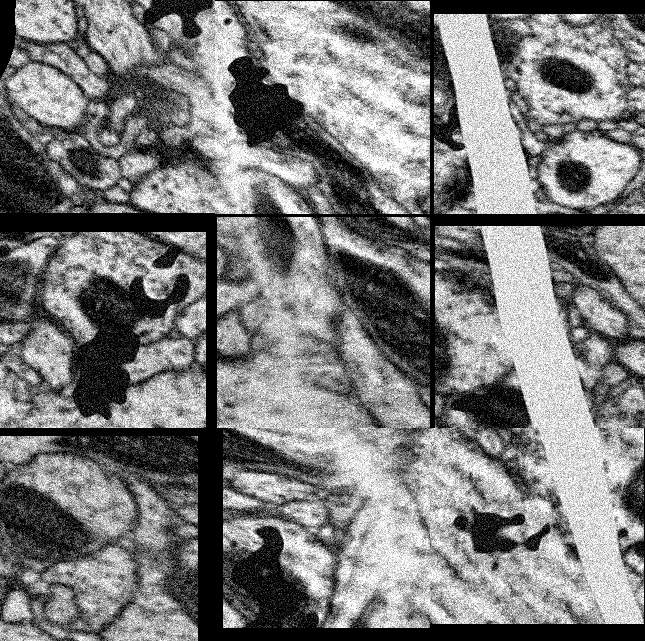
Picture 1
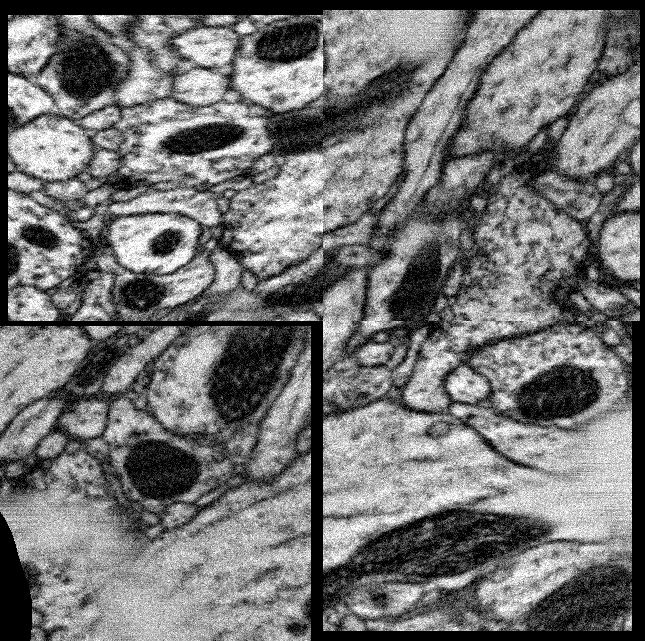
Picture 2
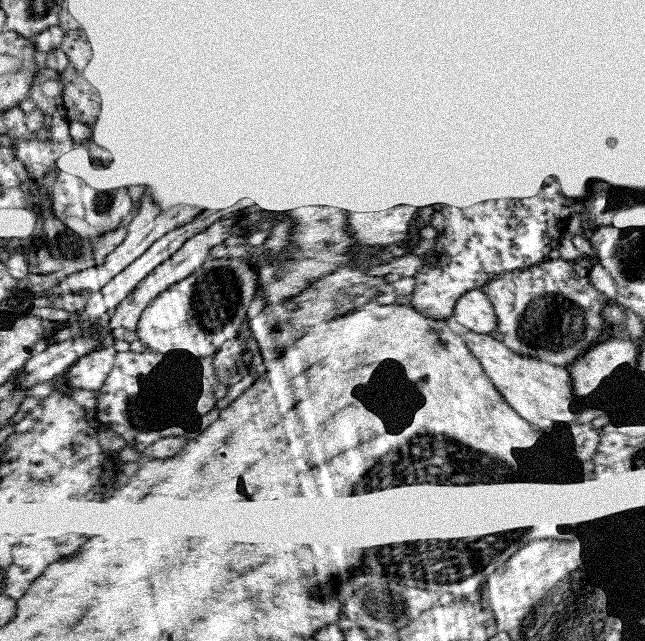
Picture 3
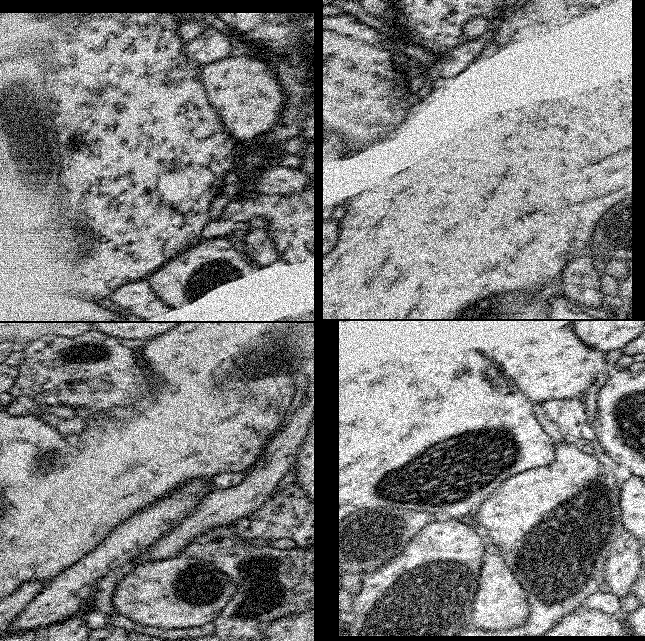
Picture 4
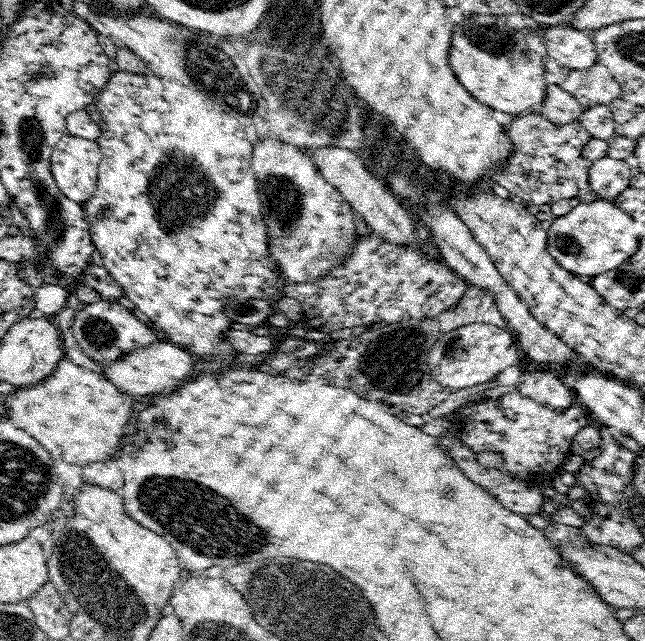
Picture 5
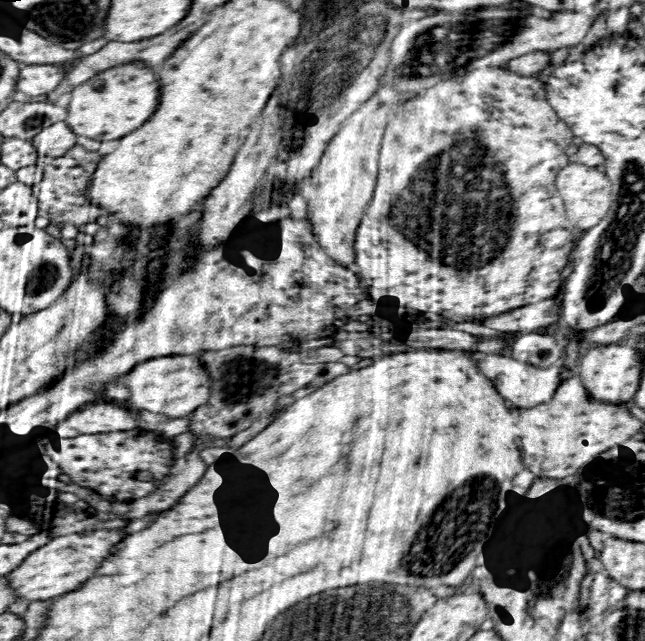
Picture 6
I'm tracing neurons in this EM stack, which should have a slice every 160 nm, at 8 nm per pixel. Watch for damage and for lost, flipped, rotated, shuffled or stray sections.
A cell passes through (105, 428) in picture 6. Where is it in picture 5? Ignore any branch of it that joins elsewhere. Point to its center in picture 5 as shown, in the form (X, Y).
(555, 393)

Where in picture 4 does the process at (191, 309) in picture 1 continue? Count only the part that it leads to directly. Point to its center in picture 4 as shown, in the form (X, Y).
(137, 296)

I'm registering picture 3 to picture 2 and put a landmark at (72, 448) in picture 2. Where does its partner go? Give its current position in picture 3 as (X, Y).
(58, 403)

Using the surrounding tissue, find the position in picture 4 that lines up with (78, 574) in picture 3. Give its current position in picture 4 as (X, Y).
(389, 188)

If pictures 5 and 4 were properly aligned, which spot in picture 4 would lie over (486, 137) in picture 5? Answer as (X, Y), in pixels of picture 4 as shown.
(143, 368)

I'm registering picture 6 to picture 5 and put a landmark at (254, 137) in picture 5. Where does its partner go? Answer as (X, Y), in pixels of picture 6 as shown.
(369, 134)

